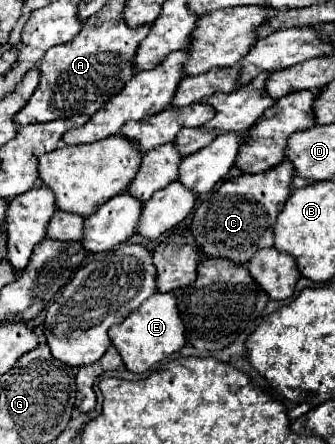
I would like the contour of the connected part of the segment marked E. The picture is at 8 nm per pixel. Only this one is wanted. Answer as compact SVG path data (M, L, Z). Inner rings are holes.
M169 292L153 294L151 298L147 298L147 302L143 302L143 306L139 306L139 310L131 312L121 324L115 324L109 330L109 338L111 346L115 346L117 352L121 354L125 368L135 374L143 374L155 362L161 362L169 354L181 350L185 346L185 332L175 296Z

